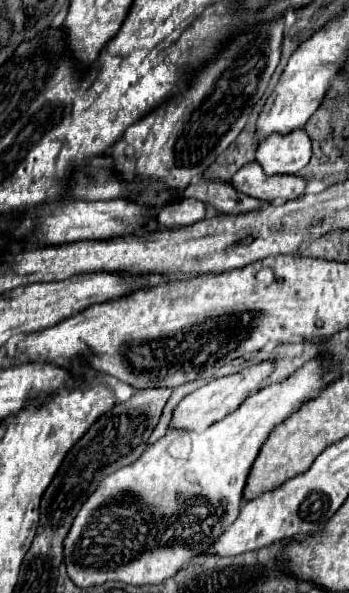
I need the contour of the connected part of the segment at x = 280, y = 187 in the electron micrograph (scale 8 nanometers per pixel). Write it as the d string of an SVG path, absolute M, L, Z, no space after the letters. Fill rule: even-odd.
M249 162L243 168L237 170L231 182L239 192L275 202L275 200L293 200L303 194L305 188L305 178L297 174L277 174L277 176L267 176L257 162Z

